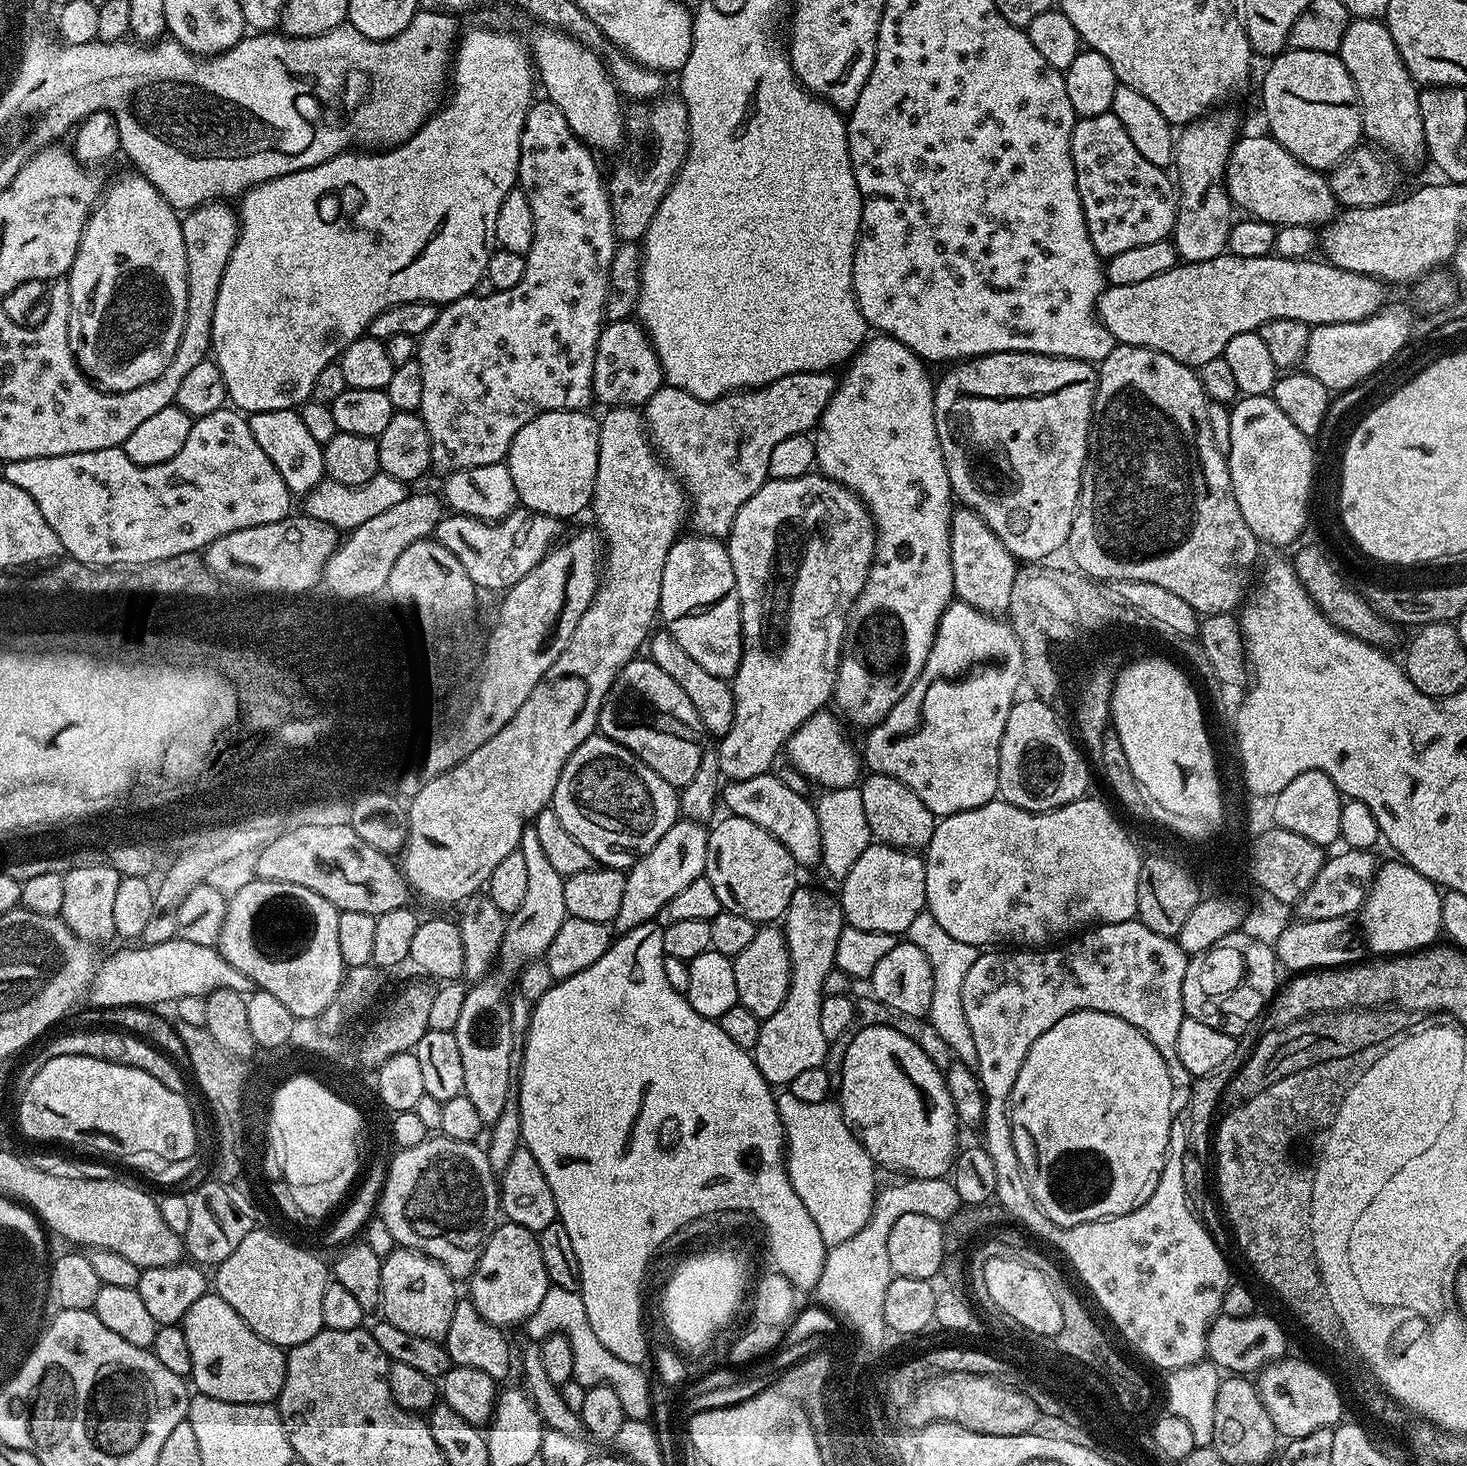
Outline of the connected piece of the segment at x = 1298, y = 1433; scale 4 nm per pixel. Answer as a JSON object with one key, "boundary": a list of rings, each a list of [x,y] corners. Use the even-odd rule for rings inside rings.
{"boundary":[[[1283,1358],[1280,1360],[1274,1361],[1272,1364],[1266,1365],[1263,1369],[1261,1369],[1258,1373],[1258,1387],[1260,1390],[1260,1397],[1262,1398],[1262,1402],[1266,1406],[1266,1410],[1270,1414],[1270,1422],[1274,1422],[1274,1426],[1276,1427],[1277,1433],[1281,1437],[1287,1438],[1288,1440],[1297,1440],[1298,1438],[1306,1438],[1306,1434],[1314,1434],[1314,1430],[1322,1430],[1323,1428],[1332,1428],[1333,1426],[1341,1423],[1342,1417],[1340,1416],[1344,1412],[1344,1404],[1346,1405],[1345,1397],[1342,1395],[1340,1397],[1340,1392],[1336,1389],[1336,1384],[1331,1380],[1330,1377],[1327,1376],[1326,1373],[1323,1372],[1320,1368],[1315,1368],[1312,1364],[1307,1364],[1304,1360],[1290,1360],[1291,1358]]]}

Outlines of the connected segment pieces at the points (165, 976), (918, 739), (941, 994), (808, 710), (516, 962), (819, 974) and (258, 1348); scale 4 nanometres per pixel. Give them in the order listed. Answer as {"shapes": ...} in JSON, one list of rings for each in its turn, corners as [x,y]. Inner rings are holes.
{"shapes":[[[[173,938],[162,942],[158,946],[144,944],[140,948],[136,946],[124,946],[121,952],[116,952],[108,961],[101,963],[96,969],[96,977],[92,980],[92,987],[86,993],[87,1003],[92,1003],[96,1010],[105,1008],[131,1008],[133,1006],[160,1006],[167,1002],[175,1002],[178,998],[187,996],[209,996],[214,990],[234,990],[241,994],[253,991],[254,985],[242,970],[230,966],[226,958],[216,946],[202,946],[198,942],[186,942],[179,938]]],[[[953,599],[938,622],[936,637],[932,643],[930,654],[926,658],[926,666],[922,670],[922,674],[916,679],[914,686],[910,686],[907,694],[886,714],[886,718],[882,718],[879,724],[874,724],[867,729],[865,736],[868,737],[864,740],[864,748],[862,744],[862,760],[866,765],[867,771],[872,774],[898,778],[898,782],[902,782],[910,790],[914,790],[914,794],[918,794],[918,798],[922,798],[922,803],[926,805],[926,810],[930,810],[938,818],[953,816],[966,810],[974,810],[978,806],[986,806],[992,800],[997,799],[1000,791],[998,786],[1000,743],[1002,742],[1002,734],[1006,730],[1006,718],[1010,714],[1013,704],[1018,699],[1016,691],[1022,688],[1023,679],[1022,645],[1009,621],[974,610],[974,606],[970,606],[964,600]]],[[[927,910],[920,912],[918,918],[910,922],[906,940],[907,943],[918,946],[918,950],[922,950],[926,958],[930,958],[930,970],[934,974],[934,998],[930,998],[927,1020],[932,1023],[934,1030],[938,1030],[953,1057],[974,1070],[978,1066],[978,1049],[974,1046],[970,1022],[966,1022],[966,1010],[962,1010],[962,986],[966,983],[970,966],[974,966],[974,962],[980,957],[981,949],[974,944],[958,942],[958,938],[946,934],[946,929]]],[[[809,474],[798,478],[786,478],[785,480],[773,480],[769,478],[745,504],[740,507],[738,514],[732,523],[732,529],[726,537],[727,550],[730,562],[733,563],[734,578],[736,579],[736,590],[741,604],[741,634],[743,636],[743,652],[741,664],[737,668],[736,675],[732,677],[732,693],[734,694],[734,722],[725,736],[719,737],[714,750],[718,754],[718,766],[721,777],[725,781],[735,782],[760,776],[763,772],[772,772],[772,763],[776,755],[785,751],[788,739],[806,722],[815,712],[821,711],[824,704],[833,699],[836,691],[836,671],[840,666],[840,649],[844,642],[844,635],[840,633],[840,618],[836,616],[836,608],[828,604],[832,596],[836,596],[836,580],[828,576],[828,564],[824,564],[824,548],[820,548],[820,540],[816,540],[816,516],[824,512],[824,496],[828,496],[828,484],[824,481],[828,477],[823,474]]],[[[525,827],[520,835],[518,851],[526,862],[526,898],[522,898],[522,906],[518,906],[518,910],[507,917],[498,953],[498,964],[512,974],[519,973],[529,960],[543,957],[550,942],[554,942],[554,934],[562,930],[562,922],[569,917],[566,898],[562,895],[565,877],[560,876],[554,866],[550,866],[542,851],[542,844],[538,842],[535,827]]],[[[797,887],[790,906],[782,917],[782,931],[788,943],[792,977],[786,998],[774,1014],[763,1021],[754,1049],[754,1059],[762,1078],[773,1086],[787,1086],[805,1070],[825,1063],[830,1041],[822,1034],[824,983],[836,963],[838,938],[846,927],[844,911],[835,895],[827,896],[816,888]]],[[[221,1296],[198,1298],[186,1310],[182,1327],[190,1350],[190,1380],[199,1395],[235,1404],[272,1404],[279,1397],[286,1378],[285,1349],[254,1334]]]]}

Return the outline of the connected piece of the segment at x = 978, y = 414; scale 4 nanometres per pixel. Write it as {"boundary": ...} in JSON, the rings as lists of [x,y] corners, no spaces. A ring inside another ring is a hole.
{"boundary":[[[995,352],[985,356],[974,356],[970,360],[957,363],[956,368],[944,381],[935,385],[934,414],[938,442],[942,446],[942,458],[946,462],[946,474],[950,478],[952,495],[963,507],[974,510],[998,534],[1002,546],[1020,562],[1044,562],[1056,551],[1063,549],[1074,522],[1074,514],[1080,497],[1080,483],[1084,473],[1084,463],[1088,457],[1088,431],[1092,425],[1092,403],[1096,397],[1098,372],[1084,360],[1068,360],[1064,356],[1039,356],[1033,352]]]}

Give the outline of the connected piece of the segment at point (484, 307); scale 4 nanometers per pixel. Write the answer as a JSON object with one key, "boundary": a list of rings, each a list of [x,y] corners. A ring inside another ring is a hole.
{"boundary":[[[547,102],[533,103],[532,107],[528,109],[526,122],[522,126],[520,161],[518,162],[518,186],[526,194],[526,198],[530,202],[530,211],[534,214],[534,242],[526,257],[526,270],[522,270],[522,279],[518,282],[518,286],[514,286],[510,290],[501,292],[493,290],[488,296],[470,295],[451,300],[449,304],[440,308],[438,318],[434,318],[434,324],[418,338],[414,357],[419,362],[422,372],[422,402],[418,414],[426,426],[432,443],[430,446],[431,467],[437,468],[440,474],[457,472],[463,468],[473,468],[474,466],[499,464],[507,457],[514,434],[522,426],[526,426],[526,422],[547,412],[579,412],[587,409],[588,403],[593,403],[594,358],[598,350],[600,332],[605,326],[608,271],[610,262],[616,253],[618,237],[612,217],[612,203],[608,200],[606,180],[603,175],[600,177],[600,168],[596,165],[592,152],[593,149],[576,136],[574,130],[570,130],[570,126],[566,122],[562,110],[558,110],[558,106]]]}

